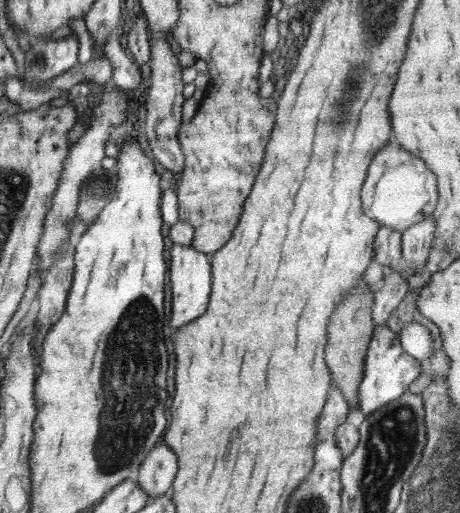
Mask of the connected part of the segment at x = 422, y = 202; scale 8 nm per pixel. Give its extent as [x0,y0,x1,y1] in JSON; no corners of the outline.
[360,139,438,232]

